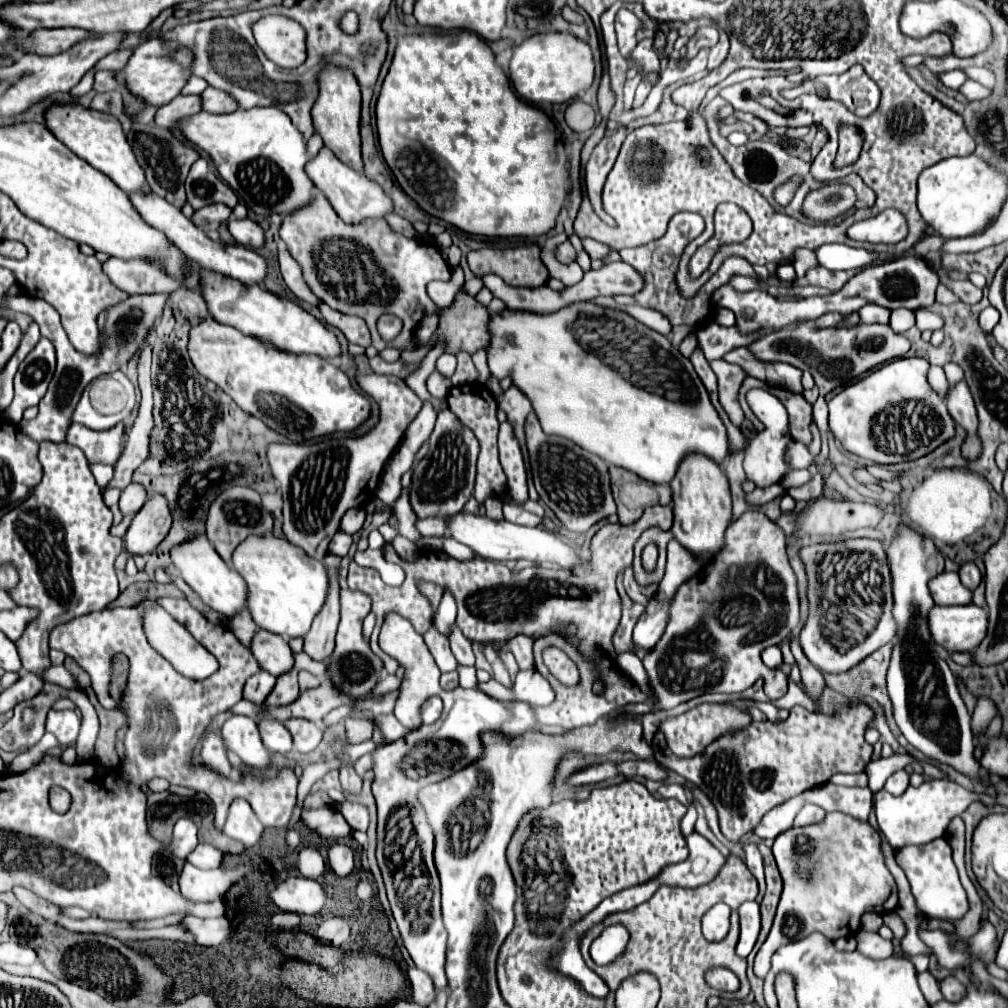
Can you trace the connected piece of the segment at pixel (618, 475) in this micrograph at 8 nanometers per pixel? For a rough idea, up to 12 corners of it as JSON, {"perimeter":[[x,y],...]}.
{"perimeter":[[618,466],[610,478],[620,524],[648,506],[672,504],[668,484],[646,482]]}

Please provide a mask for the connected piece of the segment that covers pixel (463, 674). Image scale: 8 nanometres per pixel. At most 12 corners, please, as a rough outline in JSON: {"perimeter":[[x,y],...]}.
{"perimeter":[[460,666],[460,686],[478,688],[476,668]]}

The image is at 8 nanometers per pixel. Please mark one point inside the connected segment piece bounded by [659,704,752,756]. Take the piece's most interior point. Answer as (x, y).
(691, 732)

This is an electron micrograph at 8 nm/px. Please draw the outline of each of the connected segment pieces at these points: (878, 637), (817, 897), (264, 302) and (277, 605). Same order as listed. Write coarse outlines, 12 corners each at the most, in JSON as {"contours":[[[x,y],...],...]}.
{"contours":[[[880,542],[800,556],[810,616],[800,646],[848,672],[896,634]],[[830,812],[776,836],[784,892],[756,976],[792,940],[898,908],[880,834]],[[218,272],[210,314],[290,354],[340,358],[340,342],[288,298]],[[250,536],[234,550],[252,620],[304,638],[328,572],[302,548]]]}

